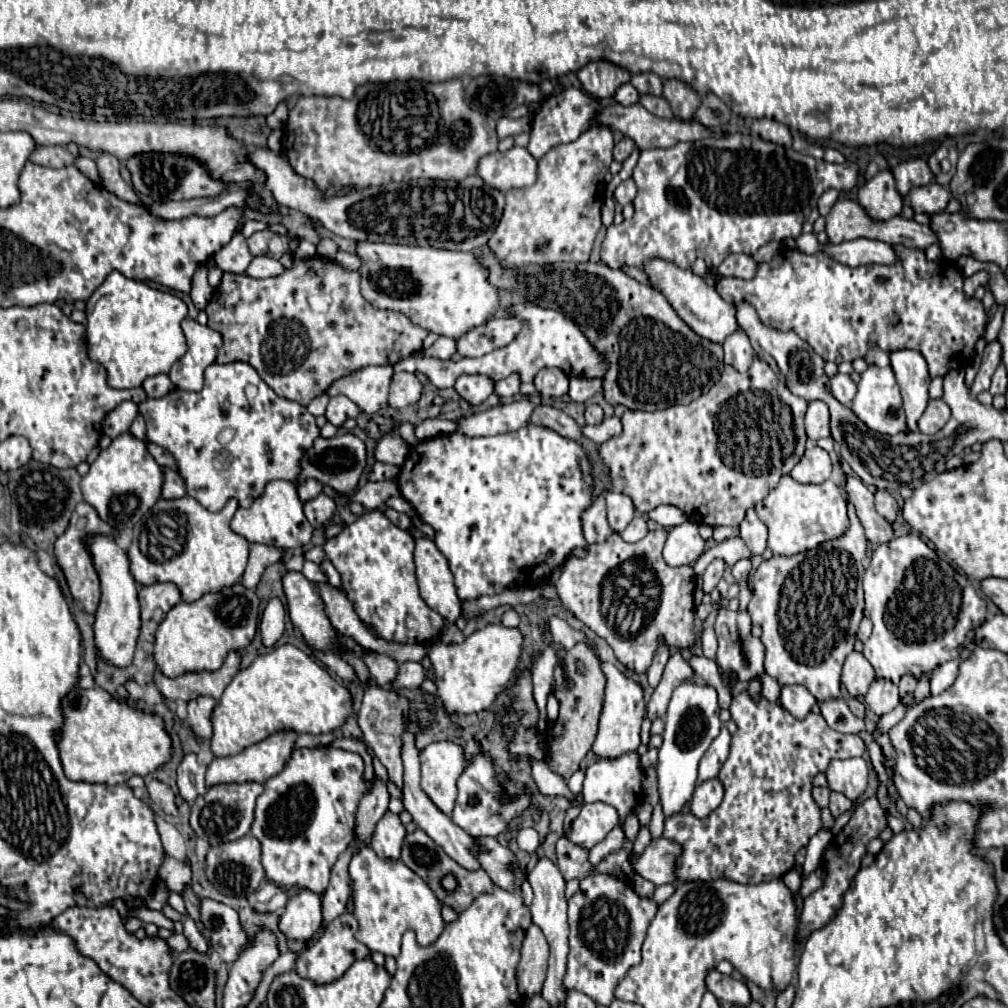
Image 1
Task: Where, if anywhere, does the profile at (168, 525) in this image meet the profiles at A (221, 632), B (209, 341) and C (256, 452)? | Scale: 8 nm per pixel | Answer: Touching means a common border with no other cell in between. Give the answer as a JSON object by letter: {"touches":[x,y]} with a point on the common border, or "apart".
{"A":{"touches":[210,592]},"B":"apart","C":{"touches":[211,510]}}

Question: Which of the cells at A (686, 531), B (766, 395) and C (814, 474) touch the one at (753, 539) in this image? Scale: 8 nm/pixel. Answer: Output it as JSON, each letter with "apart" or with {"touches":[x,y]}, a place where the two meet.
{"A":"apart","B":{"touches":[744,516]},"C":"apart"}

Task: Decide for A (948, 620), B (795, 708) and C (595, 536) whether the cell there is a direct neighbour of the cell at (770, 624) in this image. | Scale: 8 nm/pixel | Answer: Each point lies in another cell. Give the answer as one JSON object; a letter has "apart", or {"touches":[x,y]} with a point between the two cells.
{"A":{"touches":[862,587]},"B":{"touches":[805,687]},"C":"apart"}

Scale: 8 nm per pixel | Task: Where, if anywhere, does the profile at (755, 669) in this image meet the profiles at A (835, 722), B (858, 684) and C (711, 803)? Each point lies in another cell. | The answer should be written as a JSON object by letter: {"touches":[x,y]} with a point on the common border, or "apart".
{"A":"apart","B":"apart","C":"apart"}

